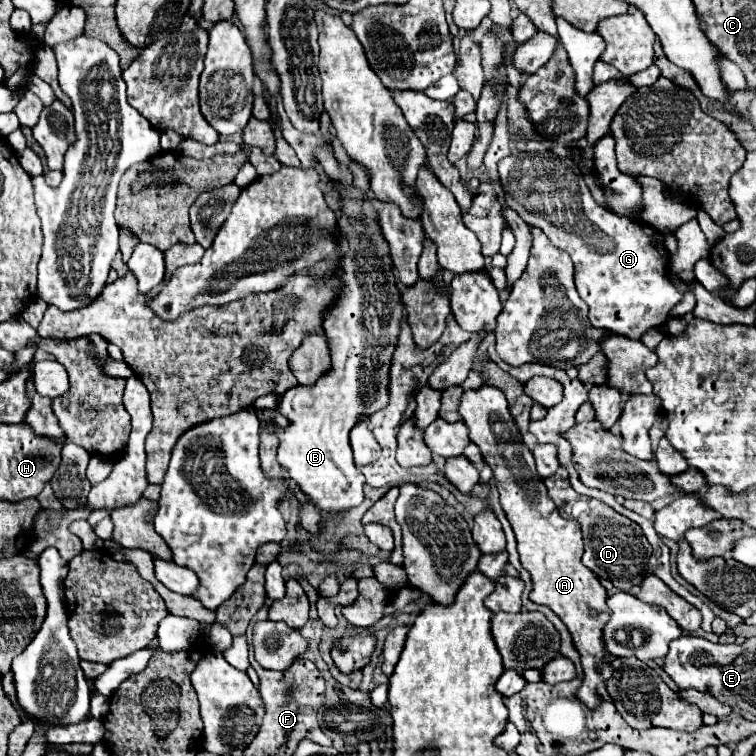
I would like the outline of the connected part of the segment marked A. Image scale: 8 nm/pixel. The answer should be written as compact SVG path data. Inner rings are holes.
M481 385L479 389L465 391L457 411L469 429L471 441L481 449L485 463L491 467L493 481L497 481L499 503L513 527L521 565L529 571L533 581L529 599L533 603L547 605L565 623L573 645L581 655L585 677L575 697L579 697L587 709L597 709L601 697L605 695L605 685L613 673L613 665L603 641L603 625L611 613L607 613L605 603L607 591L599 585L595 573L581 563L581 527L577 521L563 519L555 503L547 497L545 483L535 471L533 453L523 443L519 427L509 413L509 403L499 389L493 385ZM591 611L597 611L597 615L591 615Z

